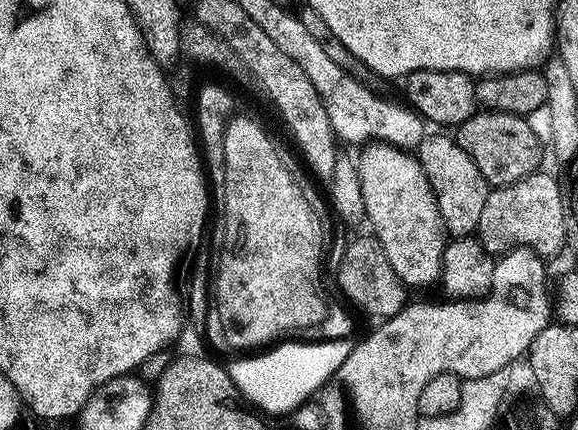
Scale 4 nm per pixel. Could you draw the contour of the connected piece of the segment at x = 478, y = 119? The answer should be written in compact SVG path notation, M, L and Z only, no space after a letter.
M493 109L478 111L470 119L455 126L454 136L458 147L462 147L462 151L466 151L470 159L474 159L478 171L482 171L489 186L499 187L518 183L518 179L528 177L541 168L542 142L534 136L534 131L530 131L527 117L499 113Z

